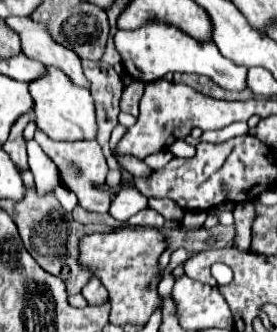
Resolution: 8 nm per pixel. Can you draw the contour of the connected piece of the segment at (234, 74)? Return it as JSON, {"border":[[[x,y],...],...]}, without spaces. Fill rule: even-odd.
{"border":[[[149,22],[139,30],[127,32],[119,30],[115,34],[115,46],[121,54],[125,72],[139,82],[153,82],[163,78],[167,72],[193,72],[211,78],[225,92],[241,92],[247,88],[247,68],[233,64],[225,56],[221,56],[219,48],[213,42],[197,42],[185,32],[171,28],[163,22]]]}

